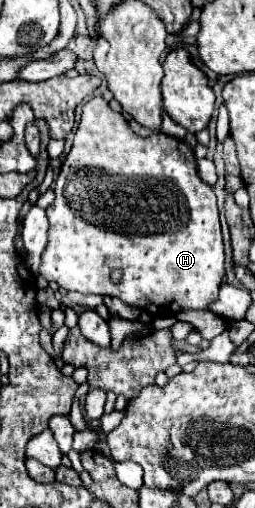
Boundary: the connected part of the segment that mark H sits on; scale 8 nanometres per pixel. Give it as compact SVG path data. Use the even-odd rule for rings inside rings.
M95 96L87 100L81 112L81 122L75 132L75 140L71 146L71 152L67 154L61 172L55 182L55 200L47 208L47 218L49 218L49 242L45 248L45 254L41 254L41 266L39 266L39 276L43 276L47 282L57 284L59 288L65 290L75 290L81 294L101 294L101 296L113 296L119 298L121 302L129 306L137 306L139 310L149 312L151 316L175 316L179 310L187 308L197 308L203 310L207 308L213 300L217 300L219 286L225 276L225 256L223 256L223 240L221 240L221 224L219 224L219 212L217 212L217 198L213 192L213 186L203 182L197 174L197 158L193 148L179 138L167 136L163 132L155 134L153 138L141 138L135 134L129 126L129 122L123 118L121 112L113 112L109 102L103 96ZM119 270L121 280L113 282L111 272Z

